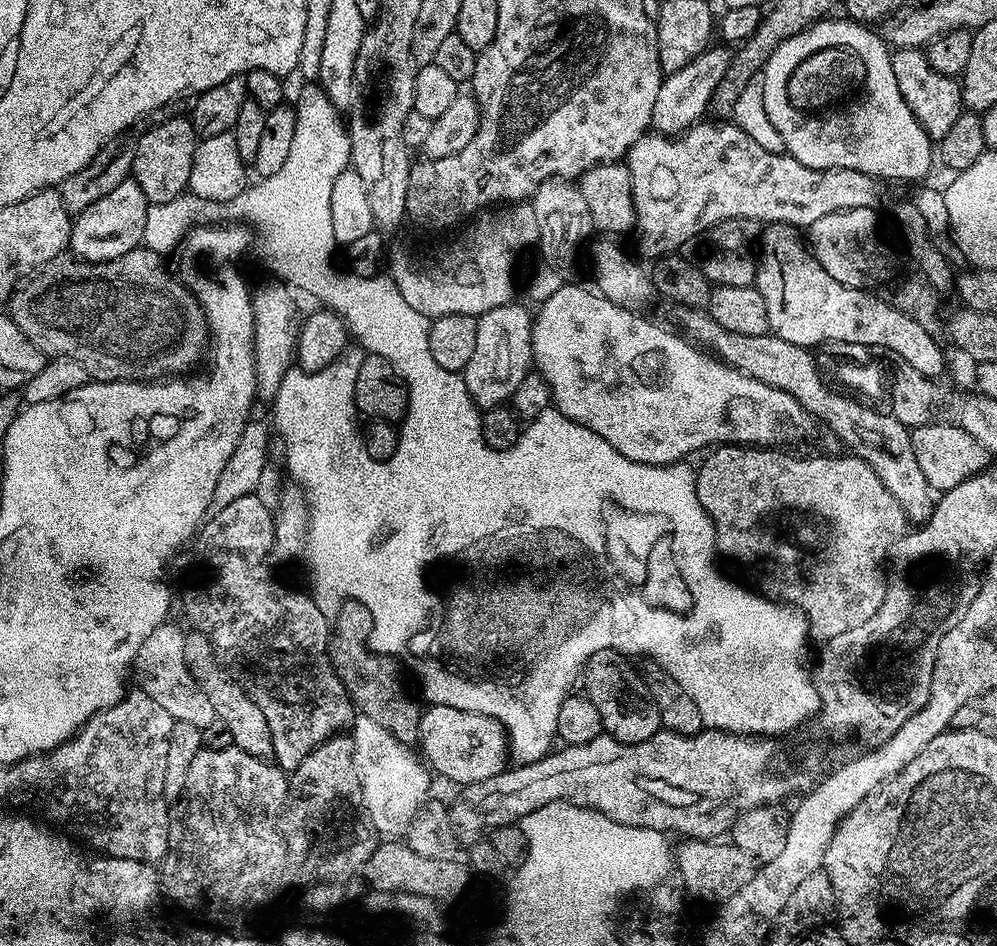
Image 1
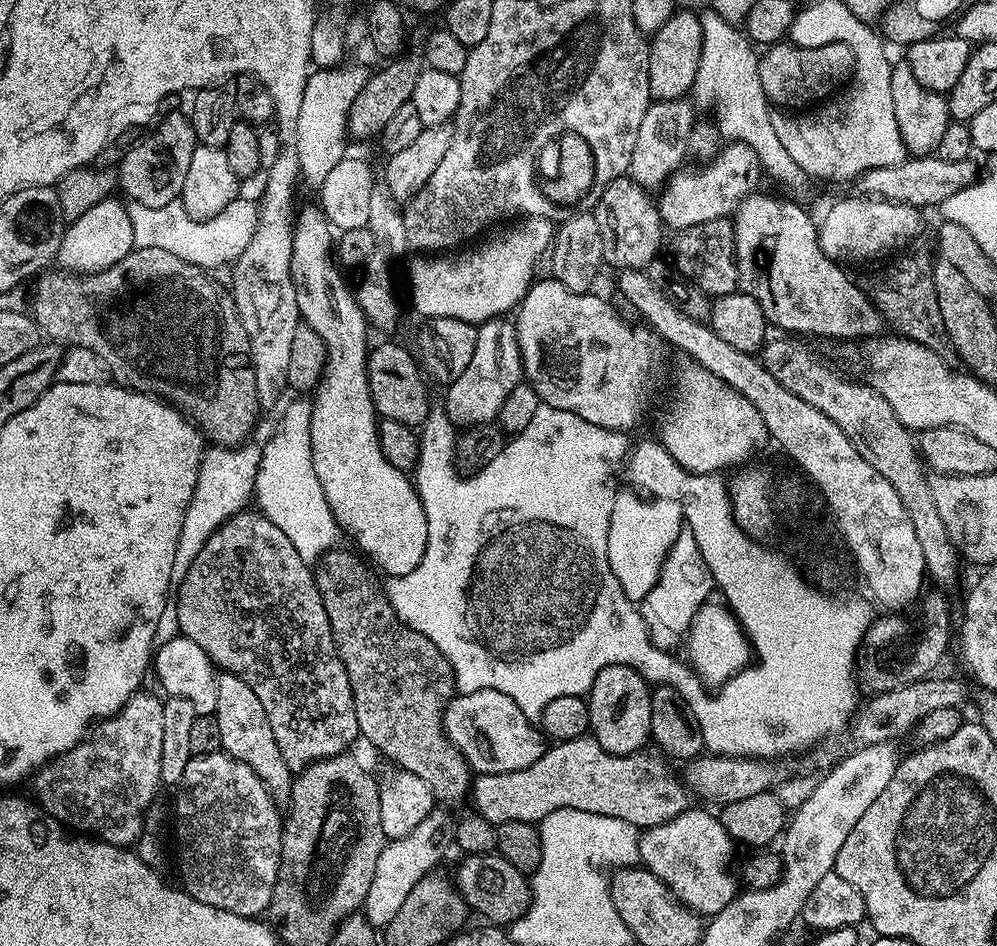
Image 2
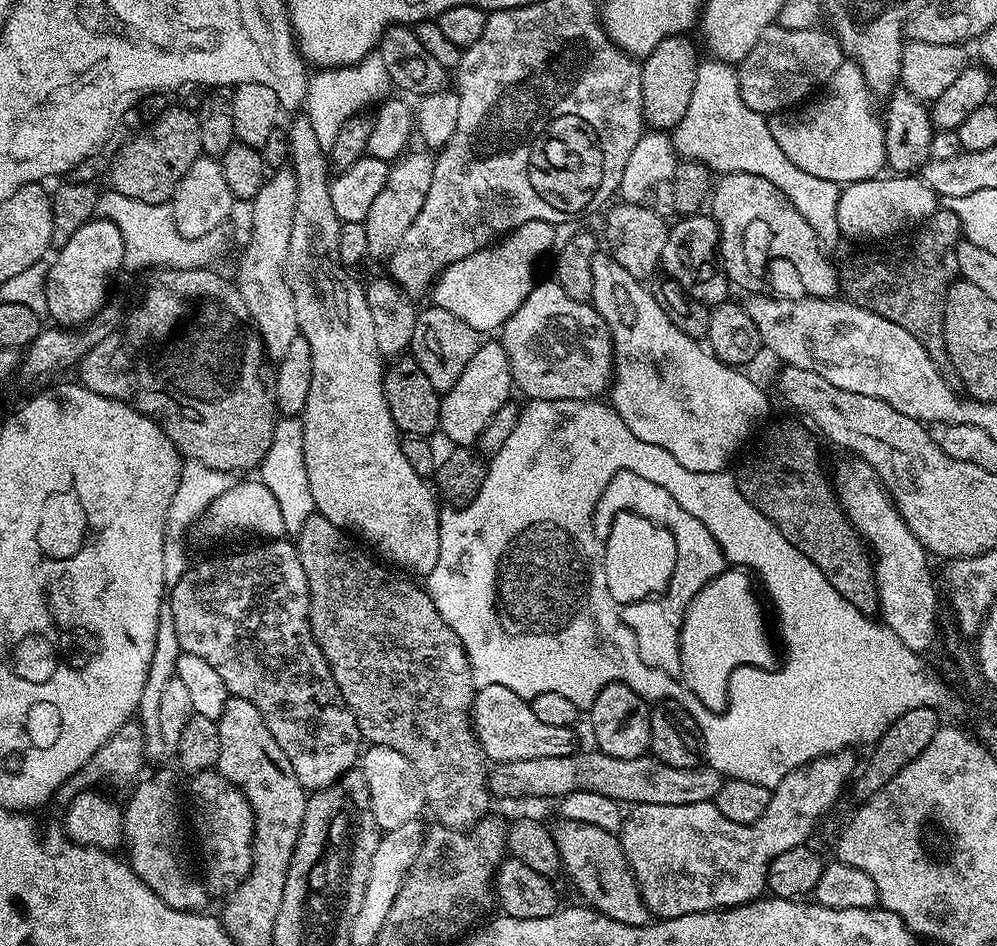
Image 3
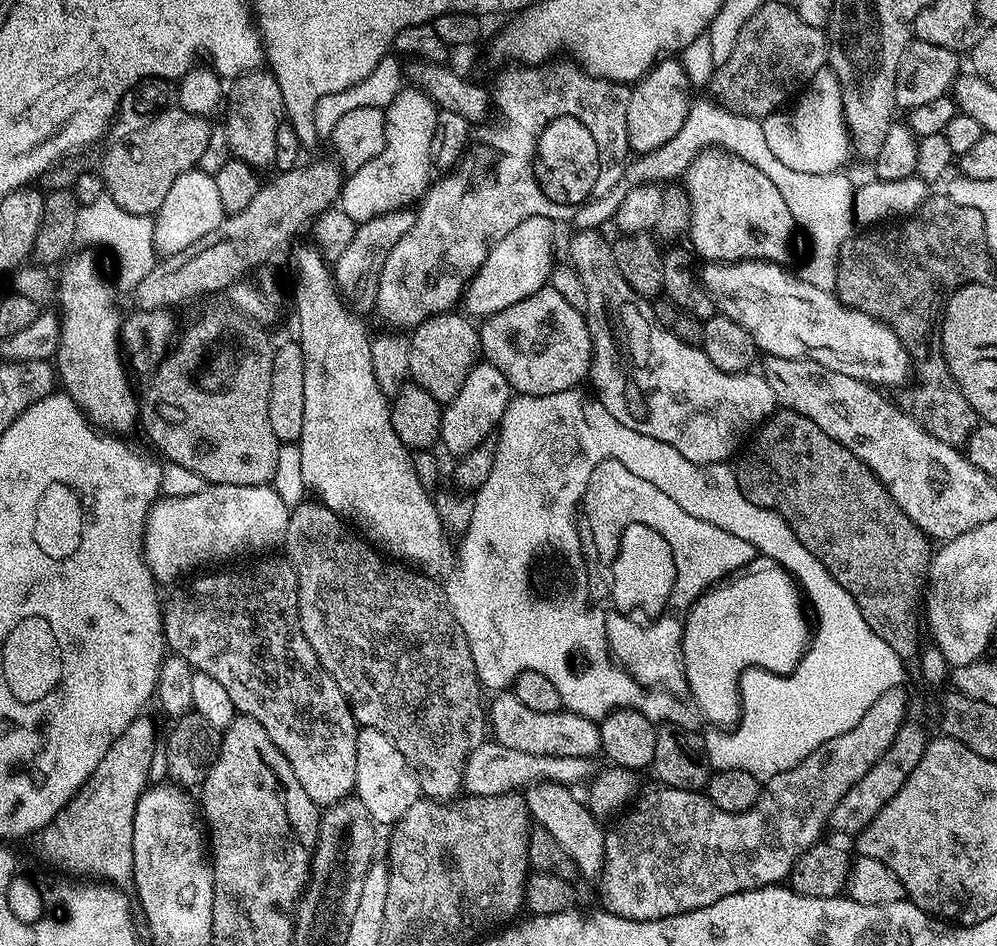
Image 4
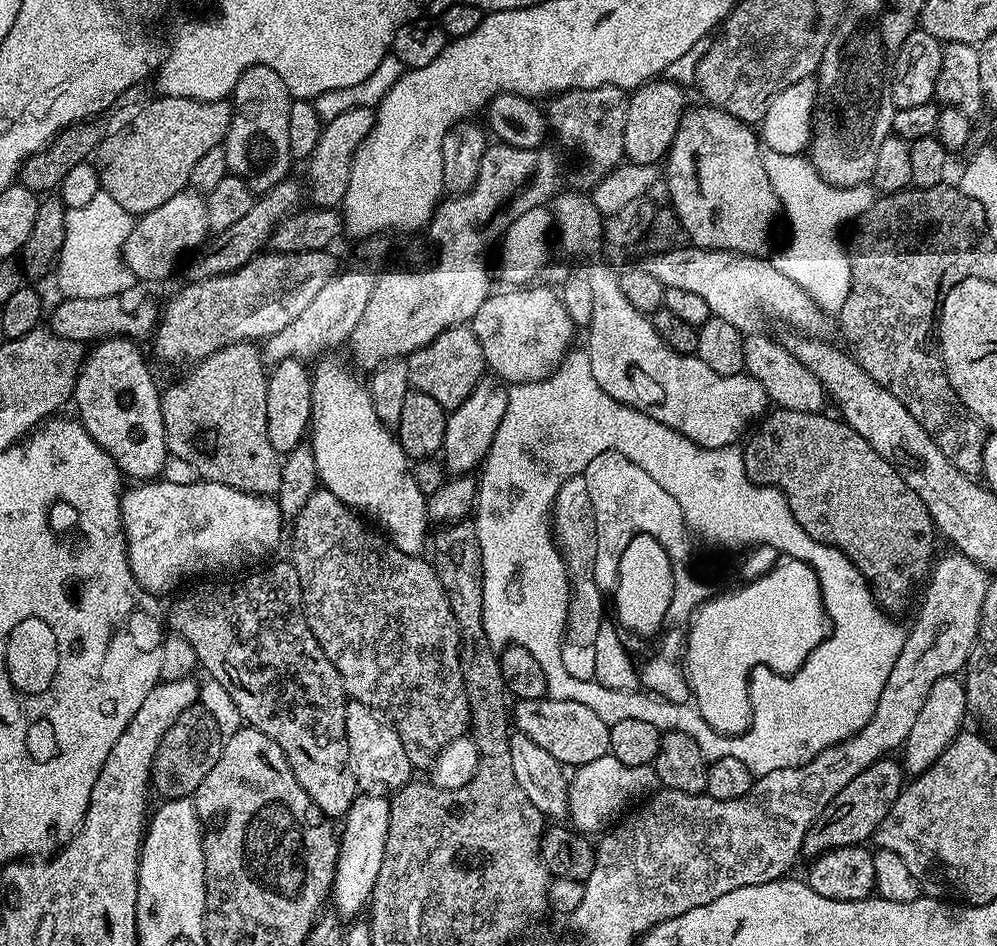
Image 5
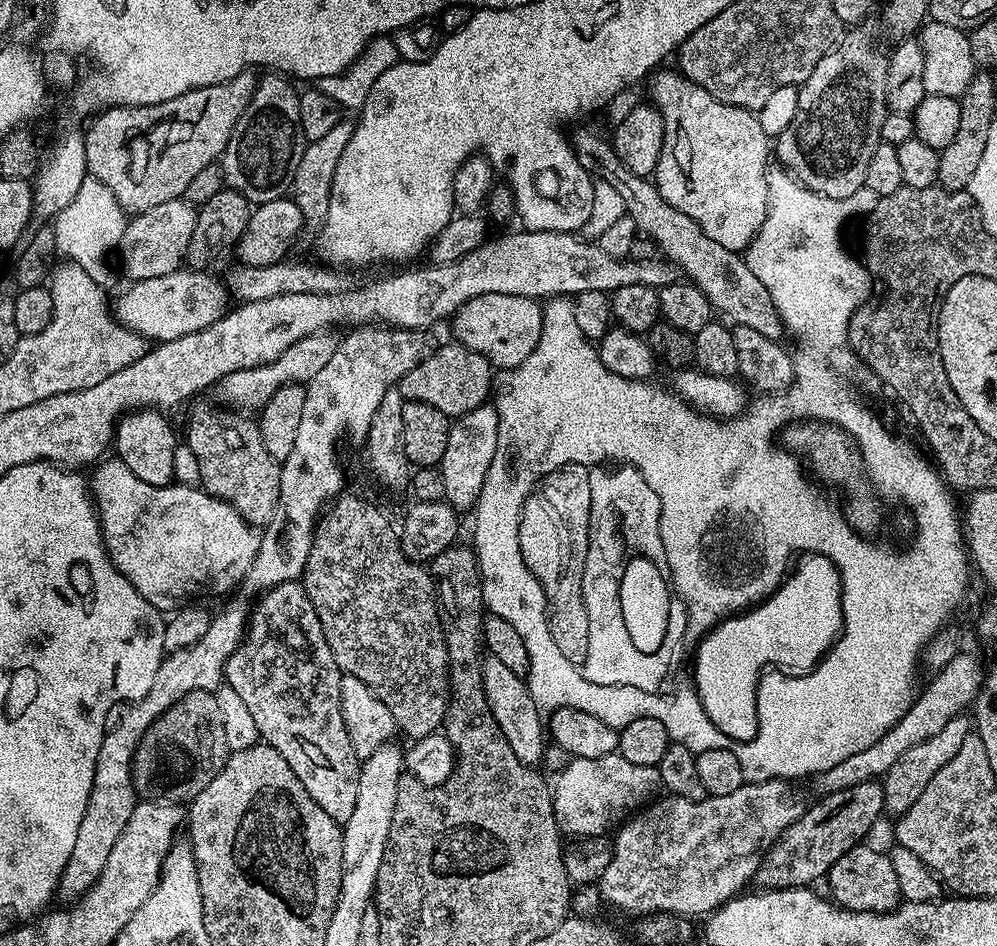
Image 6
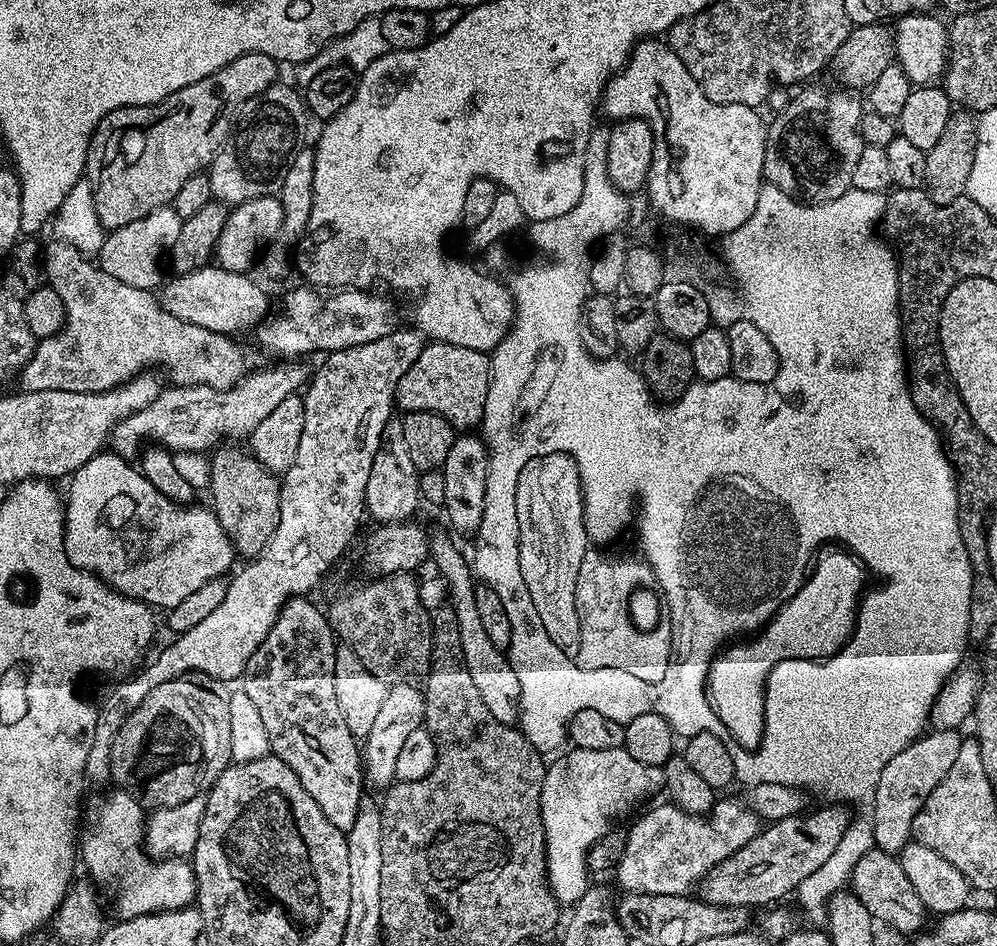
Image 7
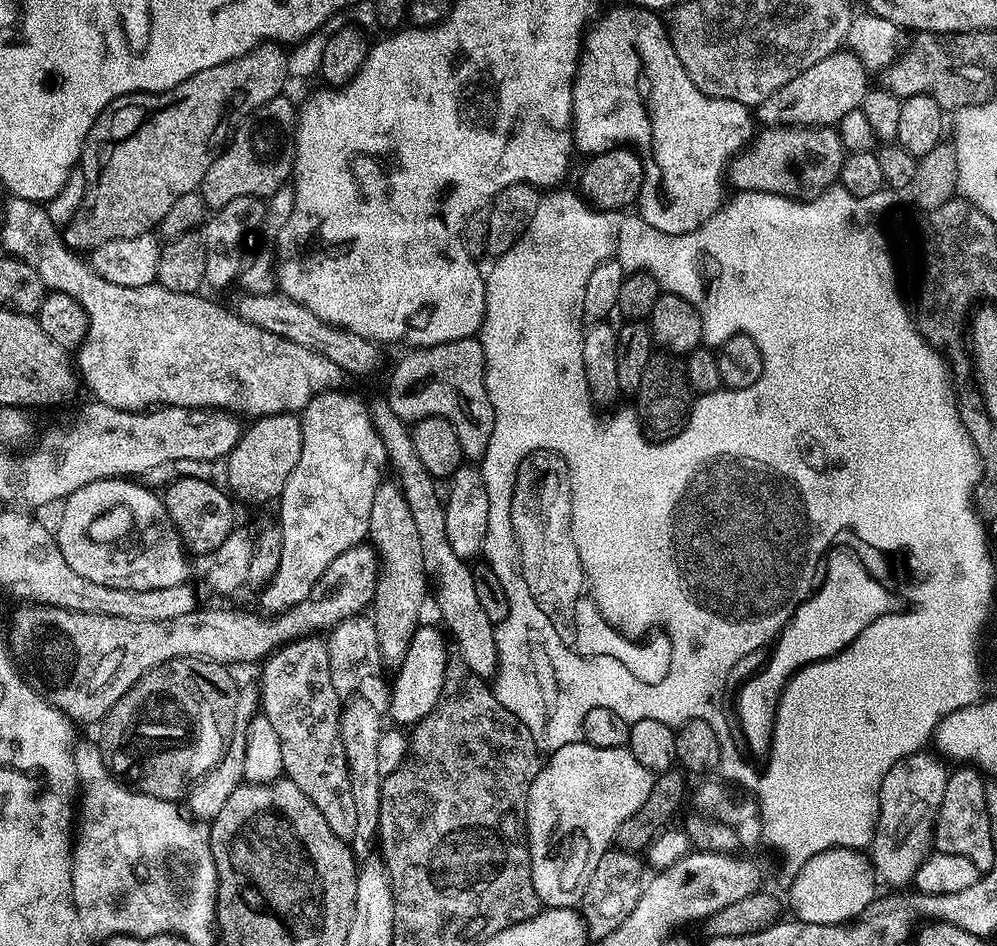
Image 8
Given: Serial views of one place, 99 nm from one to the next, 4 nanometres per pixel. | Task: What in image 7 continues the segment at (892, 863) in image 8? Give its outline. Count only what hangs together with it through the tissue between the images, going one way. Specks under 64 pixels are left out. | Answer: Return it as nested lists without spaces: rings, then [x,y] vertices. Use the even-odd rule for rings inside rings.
[[[957,729],[932,730],[902,750],[902,754],[894,754],[894,758],[886,762],[886,770],[882,770],[882,778],[878,778],[876,793],[870,805],[872,839],[879,851],[898,854],[913,839],[914,818],[918,810],[922,810],[922,802],[930,798],[930,790],[934,790],[934,786],[946,778],[954,758],[958,758],[962,740]]]

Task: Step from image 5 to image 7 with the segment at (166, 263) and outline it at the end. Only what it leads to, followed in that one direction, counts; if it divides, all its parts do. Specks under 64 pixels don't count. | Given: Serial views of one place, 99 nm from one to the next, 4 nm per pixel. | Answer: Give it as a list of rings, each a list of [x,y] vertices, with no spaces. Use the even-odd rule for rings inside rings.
[[[165,206],[146,214],[138,222],[129,222],[121,228],[111,229],[105,235],[98,253],[98,266],[110,278],[118,278],[118,282],[126,282],[126,286],[156,290],[161,287],[160,259],[165,259],[166,250],[174,246],[178,238],[178,230],[182,221],[172,207]]]

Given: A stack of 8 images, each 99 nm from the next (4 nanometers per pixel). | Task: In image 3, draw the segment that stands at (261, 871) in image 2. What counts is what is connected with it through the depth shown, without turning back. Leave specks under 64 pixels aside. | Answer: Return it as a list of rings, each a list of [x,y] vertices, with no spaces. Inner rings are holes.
[[[209,770],[207,772],[198,772],[191,777],[192,780],[188,784],[188,800],[186,796],[186,804],[192,807],[192,828],[196,831],[196,840],[200,843],[200,860],[204,863],[204,873],[202,872],[202,879],[204,881],[204,887],[208,889],[209,893],[213,897],[220,896],[219,898],[227,897],[228,893],[240,883],[241,880],[247,876],[248,871],[252,869],[252,835],[254,834],[254,817],[252,817],[252,811],[250,810],[250,804],[246,802],[246,798],[240,793],[239,788],[227,780],[226,777],[221,776],[219,772],[215,770]]]

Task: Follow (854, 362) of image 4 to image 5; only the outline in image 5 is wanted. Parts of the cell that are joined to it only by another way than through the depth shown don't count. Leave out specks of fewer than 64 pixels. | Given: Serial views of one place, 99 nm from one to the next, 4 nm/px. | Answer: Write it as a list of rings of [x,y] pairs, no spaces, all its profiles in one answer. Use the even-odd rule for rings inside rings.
[[[677,246],[668,252],[645,255],[642,266],[662,282],[664,288],[690,290],[706,301],[714,316],[730,322],[745,334],[760,334],[764,323],[770,320],[785,320],[789,329],[813,338],[819,337],[820,327],[826,319],[825,313],[790,278],[778,274],[778,270],[767,259],[759,256],[743,256],[741,252],[719,252],[713,248]]]

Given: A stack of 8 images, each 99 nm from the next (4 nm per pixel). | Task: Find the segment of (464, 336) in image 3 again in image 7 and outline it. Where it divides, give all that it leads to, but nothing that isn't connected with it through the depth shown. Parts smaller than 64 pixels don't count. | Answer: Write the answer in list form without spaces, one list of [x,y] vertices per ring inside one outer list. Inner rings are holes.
[[[439,342],[425,343],[418,362],[402,374],[396,387],[396,404],[409,412],[433,412],[457,430],[472,430],[481,423],[486,410],[486,394],[492,381],[489,353]]]

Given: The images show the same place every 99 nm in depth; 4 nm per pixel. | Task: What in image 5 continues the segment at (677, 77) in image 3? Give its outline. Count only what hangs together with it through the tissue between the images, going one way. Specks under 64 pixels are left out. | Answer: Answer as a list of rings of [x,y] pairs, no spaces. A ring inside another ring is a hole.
[[[663,78],[640,85],[629,95],[626,106],[626,130],[622,130],[624,160],[629,164],[659,165],[665,159],[676,137],[680,117],[686,111],[685,89]]]

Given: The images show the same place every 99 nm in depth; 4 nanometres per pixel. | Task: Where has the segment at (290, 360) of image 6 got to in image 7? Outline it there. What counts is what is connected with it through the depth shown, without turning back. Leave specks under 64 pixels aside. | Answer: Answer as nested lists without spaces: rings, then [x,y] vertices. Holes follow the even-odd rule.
[[[282,362],[278,368],[251,371],[233,388],[211,388],[208,384],[165,387],[150,406],[130,414],[112,427],[111,451],[132,458],[149,442],[173,454],[177,452],[211,453],[225,442],[240,442],[286,398],[297,395],[307,385],[310,372],[300,362]]]

